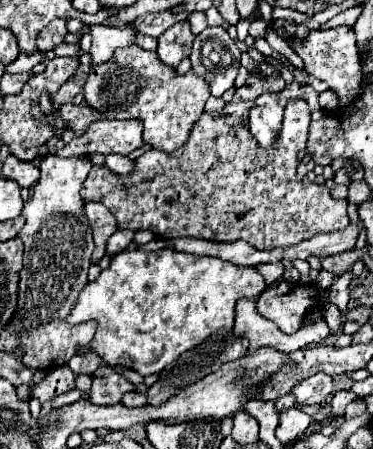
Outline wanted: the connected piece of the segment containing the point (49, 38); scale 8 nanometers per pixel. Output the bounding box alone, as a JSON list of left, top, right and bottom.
[37,19,67,51]

